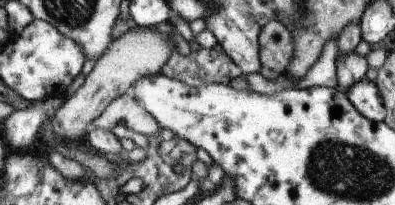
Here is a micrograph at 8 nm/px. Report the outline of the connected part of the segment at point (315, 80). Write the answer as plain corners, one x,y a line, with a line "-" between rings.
337,39
325,41
319,59
307,69
305,77
295,81
292,88
306,89
307,87
324,86
327,88
335,88
337,71
335,71
337,56

